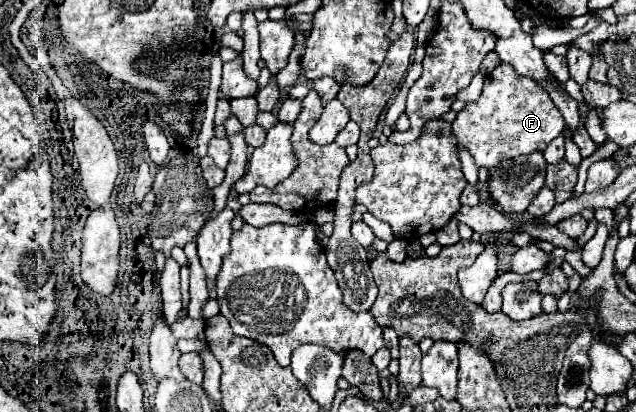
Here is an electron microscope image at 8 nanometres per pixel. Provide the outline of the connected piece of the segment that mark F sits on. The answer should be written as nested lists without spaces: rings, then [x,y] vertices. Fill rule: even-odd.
[[[498,64],[494,72],[484,78],[480,100],[466,104],[466,108],[458,112],[456,120],[452,122],[452,130],[458,138],[458,144],[472,152],[478,166],[498,166],[504,158],[516,158],[544,148],[548,164],[564,158],[562,114],[556,110],[556,106],[552,106],[548,92],[544,92],[534,80],[516,74],[508,64]]]

